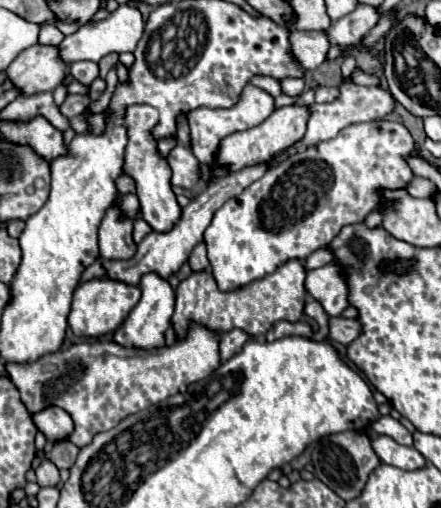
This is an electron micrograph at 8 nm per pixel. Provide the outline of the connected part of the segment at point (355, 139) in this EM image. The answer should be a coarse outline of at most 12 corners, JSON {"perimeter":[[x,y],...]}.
{"perimeter":[[366,122],[268,168],[204,230],[222,292],[304,260],[406,188]]}

